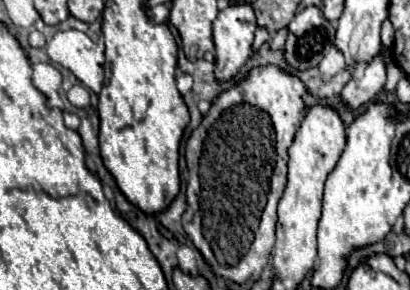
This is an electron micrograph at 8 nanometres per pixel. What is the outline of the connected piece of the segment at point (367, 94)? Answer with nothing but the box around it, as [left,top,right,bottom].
[341,54,387,110]

